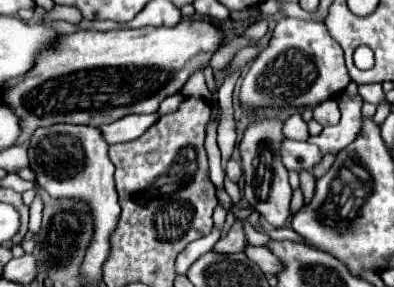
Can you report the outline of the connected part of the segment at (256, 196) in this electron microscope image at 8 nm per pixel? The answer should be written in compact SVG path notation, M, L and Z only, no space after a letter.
M261 120L253 122L239 144L241 152L241 166L243 166L243 176L245 176L245 188L243 196L247 198L249 206L255 208L271 226L283 228L287 224L287 218L291 216L289 202L291 202L291 186L287 180L287 168L281 162L279 146L283 142L281 134L283 122L279 120Z

